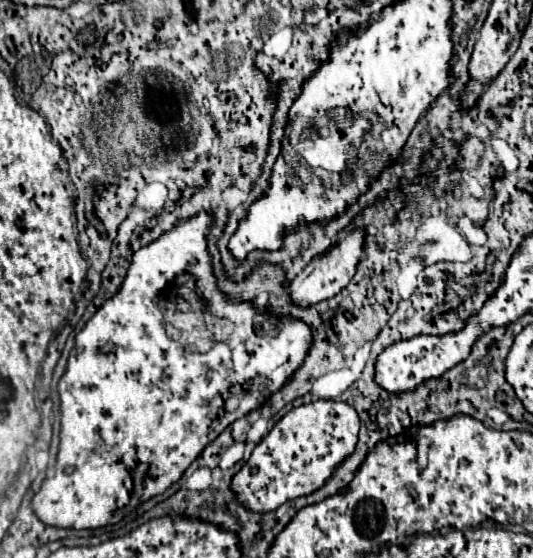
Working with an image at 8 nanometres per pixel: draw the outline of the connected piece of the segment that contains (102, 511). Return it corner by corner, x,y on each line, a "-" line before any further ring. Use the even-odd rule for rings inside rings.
200,212
198,216
178,224
172,232
166,232
164,236
160,236
160,240
148,244
148,248
140,248
138,252
134,252
132,256
132,264
128,268
128,274
126,274
126,280
122,282
122,288
120,292
110,298
90,320
88,324
84,326
82,332
76,334
76,346
74,350
70,352
70,358
68,358
68,368
58,384
58,392
60,392
60,402
62,402
62,432
60,432
60,452
58,452
58,462
56,462
56,468
54,468
54,474
50,478
46,478
40,486
40,490
32,496
32,510
36,514
38,520
42,520
46,526
54,526
54,528
74,528
74,530
84,530
84,528
100,528
100,526
106,526
106,524
116,524
120,522
130,510
134,510
140,502
156,496
156,494
162,494
168,486
172,486
174,482
178,482
184,474
184,470
198,458
198,454
208,446
210,442
210,430
212,430
212,422
222,418
224,416
224,402
234,396
236,392
242,392
242,398
240,398
240,404
234,412
230,412
230,422
238,420
240,416
248,414
252,408
258,408
260,404
264,404
264,400
268,400
268,396
276,390
280,390
288,378
292,376
292,372
296,372
296,368
300,368
306,352
308,352
308,340
312,340
312,332
308,332
308,326
300,320
276,320
272,316
268,316
262,308
254,306
254,304
232,304
226,300
224,294
218,292
216,288
216,282
214,282
214,276
210,272
210,258
208,258
208,252
206,252
206,234
208,234
208,224
210,224
210,216
206,212
-
182,272
188,272
194,276
196,280
196,290
200,294
200,298
208,304
210,312
216,316
216,318
224,318
224,320
230,320
234,330
232,334
224,340
224,342
218,342
216,346
212,346
208,352
190,352
186,350
180,342
174,342
172,338
168,338
166,334
166,326
164,326
164,312
158,308
158,304
154,302
156,296
160,296
162,290
166,290
174,278
178,278

